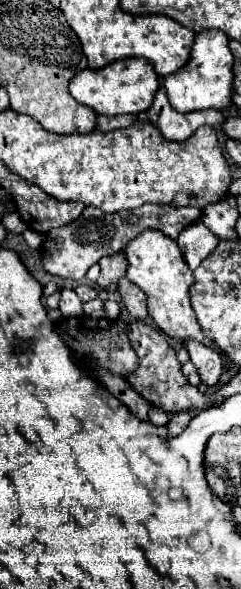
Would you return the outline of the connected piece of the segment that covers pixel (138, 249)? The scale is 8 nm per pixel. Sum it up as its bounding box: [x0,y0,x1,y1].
[123,228,221,352]

